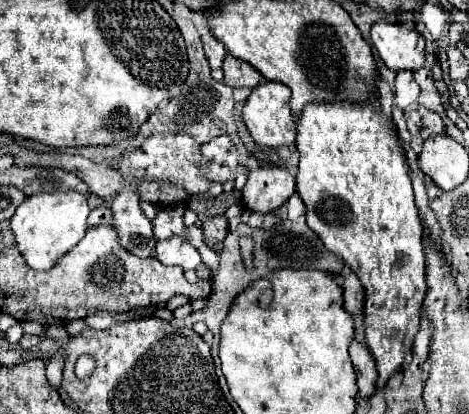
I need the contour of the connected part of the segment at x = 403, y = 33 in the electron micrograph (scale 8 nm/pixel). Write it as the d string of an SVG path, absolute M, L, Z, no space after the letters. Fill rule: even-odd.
M375 23L371 41L391 71L417 71L425 63L425 39L407 25Z

